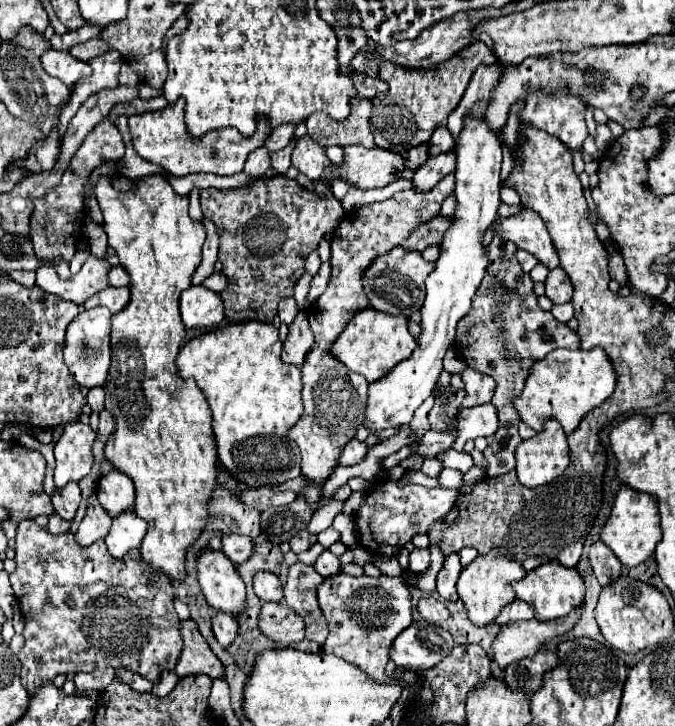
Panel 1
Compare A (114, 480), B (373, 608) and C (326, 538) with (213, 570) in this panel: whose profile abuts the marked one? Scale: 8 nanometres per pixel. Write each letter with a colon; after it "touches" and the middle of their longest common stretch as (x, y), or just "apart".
A: apart
B: apart
C: apart

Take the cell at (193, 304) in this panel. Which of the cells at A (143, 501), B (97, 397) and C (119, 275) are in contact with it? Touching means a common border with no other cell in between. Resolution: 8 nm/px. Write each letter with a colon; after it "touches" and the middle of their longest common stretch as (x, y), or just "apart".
A: touches (179, 308)
B: apart
C: apart

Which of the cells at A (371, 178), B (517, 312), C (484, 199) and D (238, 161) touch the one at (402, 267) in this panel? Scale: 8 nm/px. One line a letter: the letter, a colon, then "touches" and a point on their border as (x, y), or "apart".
A: apart
B: apart
C: touches (424, 286)
D: apart

